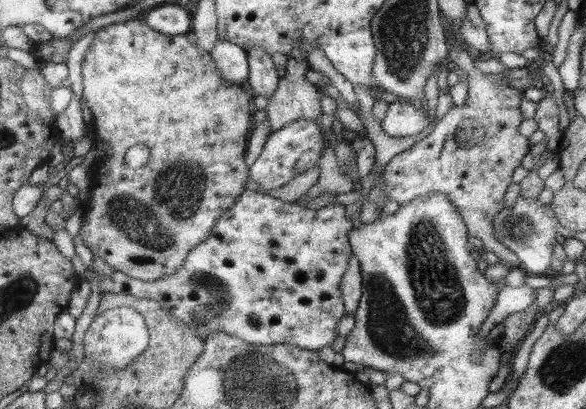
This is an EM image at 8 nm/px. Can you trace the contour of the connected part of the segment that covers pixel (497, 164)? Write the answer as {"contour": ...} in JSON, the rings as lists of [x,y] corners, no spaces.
{"contour":[[[450,45],[450,49],[448,51],[447,56],[449,60],[454,62],[458,68],[461,68],[467,73],[467,96],[466,100],[464,100],[464,104],[458,104],[456,106],[452,105],[440,118],[440,120],[434,125],[433,130],[427,134],[424,138],[418,140],[418,142],[414,142],[410,148],[403,150],[402,152],[398,152],[396,156],[393,156],[384,166],[383,166],[383,174],[382,174],[382,200],[386,198],[386,200],[394,200],[394,202],[398,202],[399,205],[408,204],[410,200],[414,200],[418,198],[418,196],[430,196],[432,192],[442,192],[448,196],[448,200],[452,202],[454,206],[456,206],[456,211],[459,213],[459,216],[462,218],[464,222],[467,233],[474,238],[478,238],[478,240],[482,240],[483,248],[494,253],[498,258],[503,260],[503,264],[506,266],[511,265],[512,268],[519,266],[520,262],[517,259],[517,256],[514,253],[508,251],[496,237],[494,237],[494,233],[492,233],[492,220],[494,216],[500,211],[500,208],[503,206],[502,197],[504,196],[504,192],[506,192],[506,187],[510,184],[510,179],[512,178],[512,172],[514,172],[514,168],[516,166],[520,166],[520,161],[522,157],[529,151],[532,146],[531,143],[528,142],[528,139],[525,136],[520,136],[518,134],[518,125],[520,125],[520,121],[522,120],[522,115],[520,114],[520,110],[518,110],[521,97],[523,92],[520,92],[518,89],[514,89],[509,87],[506,82],[507,78],[510,79],[509,76],[504,75],[502,73],[498,74],[483,74],[478,67],[474,67],[474,61],[470,59],[470,56],[466,53],[465,49],[454,47]]]}

